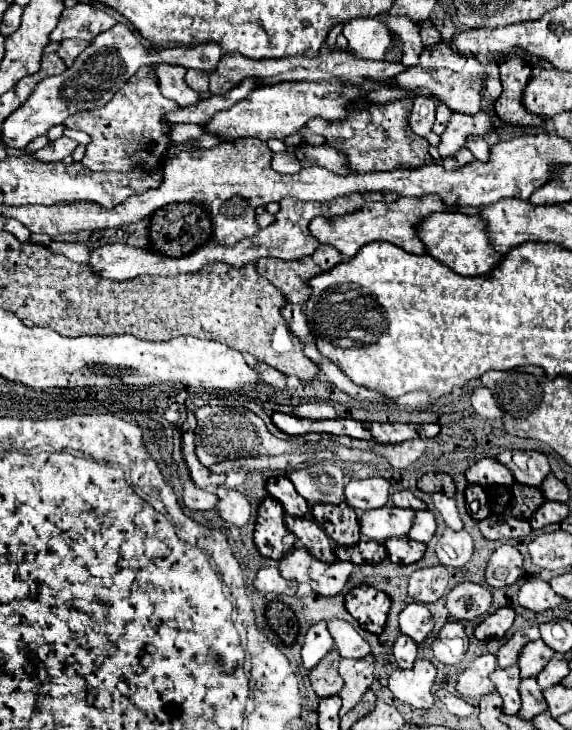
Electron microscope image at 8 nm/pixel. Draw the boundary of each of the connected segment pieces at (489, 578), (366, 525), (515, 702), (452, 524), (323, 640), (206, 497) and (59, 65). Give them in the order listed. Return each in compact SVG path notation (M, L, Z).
M498 546L486 566L486 582L490 586L510 586L524 572L524 556L514 546Z
M386 504L384 508L368 510L360 516L360 530L370 540L386 542L394 536L408 536L414 520L414 510L410 508L396 508Z
M518 666L512 668L498 668L492 674L492 684L496 686L498 694L504 700L504 712L506 714L518 714L520 710L520 694L518 694L518 684L520 684L520 670Z
M438 492L438 494L432 496L432 500L434 500L434 506L440 510L440 514L442 514L444 522L448 524L448 528L452 528L452 530L462 530L462 528L464 528L464 522L462 522L462 518L458 516L454 498L448 498L448 496L444 496L442 492Z
M316 622L314 626L310 626L306 638L304 638L304 646L302 646L302 664L306 670L312 670L334 646L332 636L328 634L326 622Z
M186 464L182 468L178 468L178 470L180 470L180 476L184 476L184 480L186 480L186 484L184 484L184 504L186 504L186 508L190 508L192 512L212 510L214 504L218 504L218 496L198 488L194 484L194 480L190 478Z
M46 54L44 58L42 58L42 68L40 68L40 74L44 74L44 76L54 76L54 74L62 74L66 70L66 66L64 66L64 62L60 60L60 56L58 54Z

